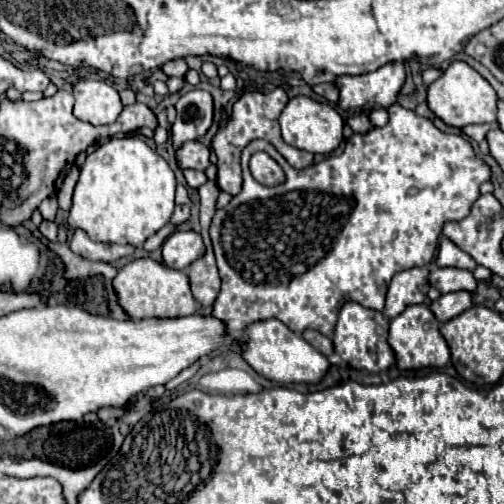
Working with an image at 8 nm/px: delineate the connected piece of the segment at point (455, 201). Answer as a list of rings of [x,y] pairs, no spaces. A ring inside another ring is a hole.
[[[392,104],[388,108],[388,116],[390,116],[390,120],[388,120],[386,126],[372,128],[366,134],[352,134],[352,138],[346,142],[346,148],[344,148],[344,152],[340,156],[330,156],[330,158],[322,160],[320,164],[312,164],[312,166],[302,168],[302,170],[292,168],[274,150],[274,146],[270,142],[252,140],[244,148],[244,152],[242,152],[242,174],[244,174],[242,190],[240,190],[240,194],[236,194],[228,202],[226,208],[222,208],[222,210],[218,210],[214,214],[214,220],[212,220],[212,226],[210,226],[212,248],[214,248],[218,272],[220,272],[220,278],[222,278],[222,290],[220,290],[218,300],[214,302],[212,316],[224,318],[224,322],[228,322],[228,330],[234,336],[242,336],[242,330],[248,324],[260,322],[260,320],[270,320],[270,318],[276,318],[276,320],[284,322],[292,332],[304,332],[306,328],[312,328],[312,330],[318,330],[324,336],[332,336],[334,326],[336,326],[338,312],[340,312],[340,308],[342,308],[344,302],[354,300],[354,302],[358,302],[358,304],[362,304],[366,308],[382,310],[384,308],[386,290],[388,290],[388,284],[390,284],[392,276],[396,272],[402,272],[402,270],[408,270],[408,268],[414,268],[414,266],[428,266],[432,262],[432,258],[434,258],[436,242],[438,242],[438,236],[440,236],[444,224],[446,222],[452,222],[452,220],[462,220],[462,218],[466,218],[470,214],[470,208],[472,208],[474,200],[480,196],[482,182],[490,180],[490,176],[492,176],[490,166],[480,156],[476,156],[472,144],[466,138],[462,138],[462,136],[440,132],[430,120],[420,118],[414,110],[406,110],[400,104]],[[254,152],[266,152],[272,160],[276,160],[284,168],[286,180],[282,184],[278,184],[278,186],[264,186],[264,184],[256,182],[252,178],[252,174],[250,174],[250,168],[248,168],[250,156]]]

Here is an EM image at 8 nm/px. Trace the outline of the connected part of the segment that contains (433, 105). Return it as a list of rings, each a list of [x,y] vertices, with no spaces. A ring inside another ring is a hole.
[[[454,62],[446,68],[444,76],[438,78],[428,86],[426,92],[428,108],[434,112],[436,118],[440,118],[446,126],[452,128],[464,128],[468,124],[484,124],[484,122],[496,122],[496,102],[498,96],[494,88],[466,62]]]

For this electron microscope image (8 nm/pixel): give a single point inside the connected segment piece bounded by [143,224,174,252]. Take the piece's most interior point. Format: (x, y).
(155, 241)

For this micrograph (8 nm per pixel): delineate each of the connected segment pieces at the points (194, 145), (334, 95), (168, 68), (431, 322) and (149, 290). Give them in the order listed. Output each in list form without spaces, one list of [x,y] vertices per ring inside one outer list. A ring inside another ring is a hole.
[[[184,142],[176,150],[180,170],[206,170],[210,166],[210,148],[200,142]]]
[[[316,84],[314,92],[322,98],[326,98],[328,102],[338,102],[338,90],[334,84]]]
[[[178,58],[178,60],[170,60],[170,62],[166,62],[166,64],[162,66],[162,70],[164,70],[168,76],[178,76],[178,78],[182,78],[182,76],[186,74],[188,66],[186,66],[186,60]]]
[[[412,304],[406,306],[402,314],[392,318],[390,322],[390,338],[388,344],[394,348],[400,370],[416,370],[416,368],[442,368],[450,360],[450,348],[440,334],[440,322],[432,314],[428,304]]]
[[[138,258],[120,268],[114,278],[114,290],[122,308],[134,320],[142,318],[176,318],[196,312],[196,300],[190,292],[190,278],[182,270],[172,270],[152,258]]]

